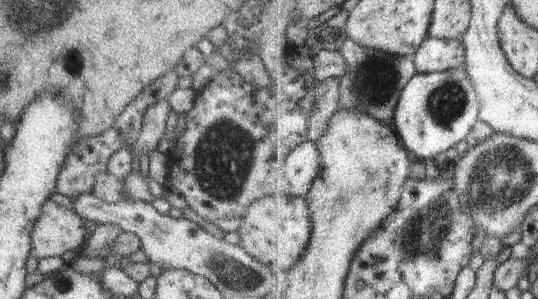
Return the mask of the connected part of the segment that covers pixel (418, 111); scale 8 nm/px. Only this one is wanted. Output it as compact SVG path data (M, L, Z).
M463 66L459 70L418 73L403 90L392 123L399 135L403 136L403 144L407 144L407 148L418 159L425 161L429 158L437 158L438 154L449 152L451 148L456 148L459 142L466 140L467 136L471 134L471 130L482 120L481 111L478 89L475 88L474 81L469 77L467 66Z

